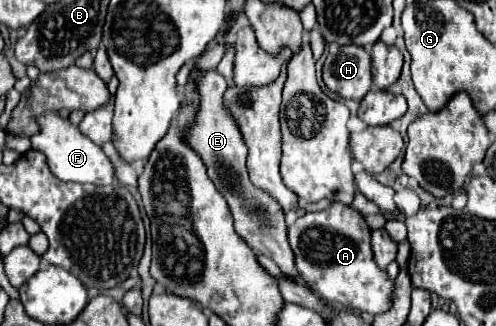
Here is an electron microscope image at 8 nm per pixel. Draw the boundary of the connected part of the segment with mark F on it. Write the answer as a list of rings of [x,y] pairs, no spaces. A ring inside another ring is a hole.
[[[46,113],[44,117],[40,117],[38,123],[40,123],[40,133],[32,135],[32,147],[46,155],[52,173],[60,181],[92,183],[92,185],[114,183],[114,165],[110,163],[106,153],[96,143],[92,143],[86,135],[82,135],[78,127],[70,125],[68,119],[62,119],[58,113]]]

